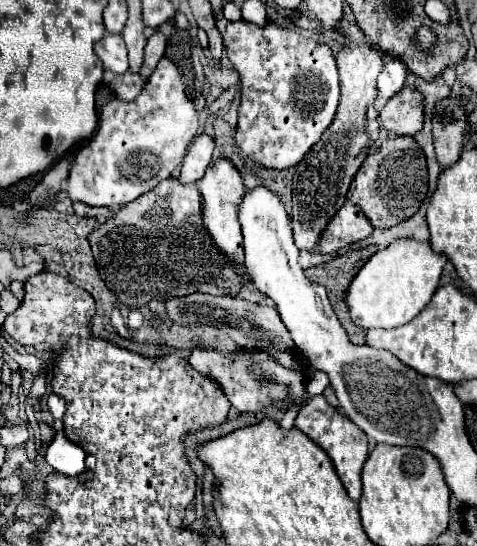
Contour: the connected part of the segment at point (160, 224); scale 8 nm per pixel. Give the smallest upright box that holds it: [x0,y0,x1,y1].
[89,178,251,300]

